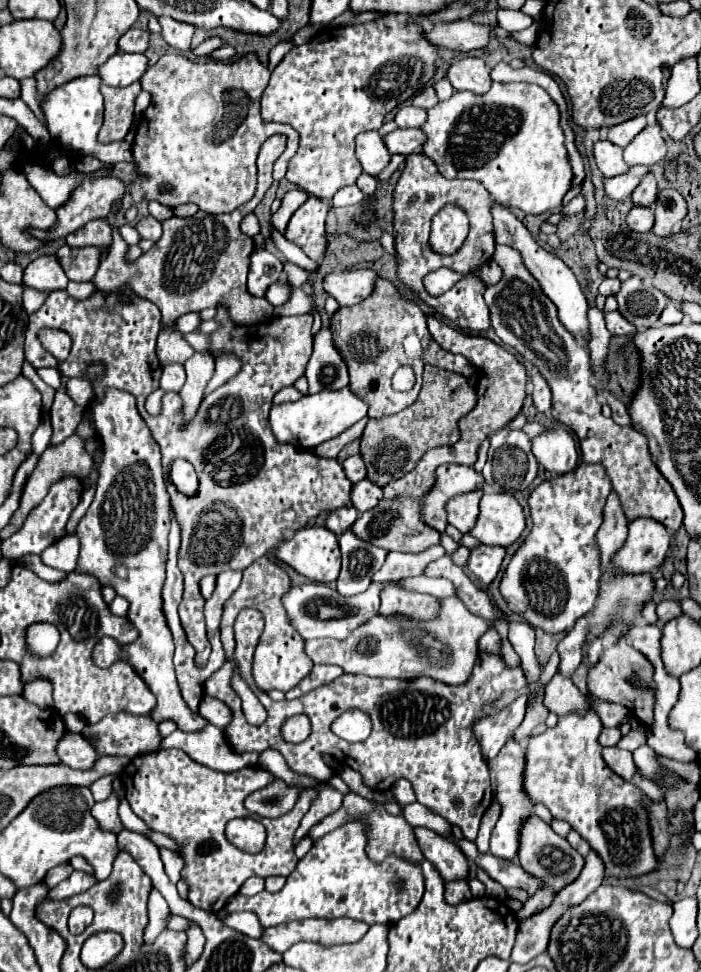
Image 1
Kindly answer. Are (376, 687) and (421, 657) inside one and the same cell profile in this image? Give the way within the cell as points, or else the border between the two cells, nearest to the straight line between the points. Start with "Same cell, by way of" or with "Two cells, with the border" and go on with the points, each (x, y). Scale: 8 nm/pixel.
Two cells, with the border (344, 673), (364, 674), (375, 678), (399, 680), (415, 680), (415, 678), (427, 677), (438, 680), (443, 684), (461, 685), (471, 678), (478, 653)

